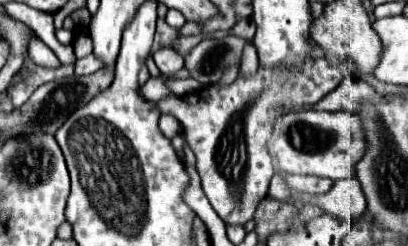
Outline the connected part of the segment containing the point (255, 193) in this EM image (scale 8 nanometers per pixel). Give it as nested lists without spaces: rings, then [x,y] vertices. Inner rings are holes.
[[[317,57],[313,63],[301,65],[297,71],[285,71],[285,69],[265,69],[259,67],[259,71],[249,79],[235,79],[229,87],[221,85],[209,85],[201,91],[189,93],[189,95],[167,95],[161,101],[157,101],[157,109],[161,113],[169,113],[183,125],[183,131],[187,135],[187,143],[191,151],[197,157],[197,173],[201,177],[203,191],[207,199],[211,201],[217,215],[225,221],[225,225],[245,225],[253,221],[255,209],[261,203],[261,199],[267,197],[270,181],[275,174],[275,159],[269,151],[269,143],[275,137],[273,126],[275,119],[283,115],[289,107],[299,105],[311,105],[321,101],[327,93],[339,87],[343,81],[343,71],[339,65],[327,63],[327,59]]]

